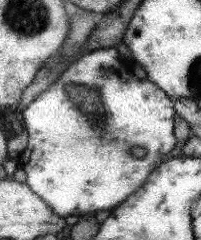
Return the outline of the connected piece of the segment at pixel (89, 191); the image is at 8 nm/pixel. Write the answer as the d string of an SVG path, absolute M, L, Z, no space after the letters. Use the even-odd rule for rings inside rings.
M116 48L97 49L82 56L77 62L69 65L49 89L41 92L29 107L22 110L28 146L19 156L19 168L25 170L26 184L40 194L59 217L67 218L73 215L94 217L97 211L113 211L113 208L120 207L129 196L144 187L149 176L161 163L161 157L173 151L175 147L173 99L156 82L138 79L132 69L125 65L129 62L123 61L121 57ZM69 84L93 89L95 93L101 95L105 109L103 123L95 123L93 117L89 117L85 111L79 109L79 104L73 103L73 98L67 90ZM135 145L143 147L146 151L141 159L132 154Z

